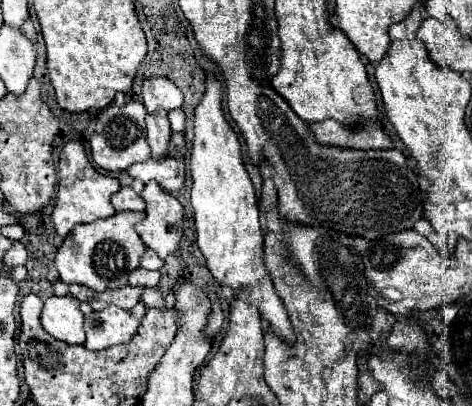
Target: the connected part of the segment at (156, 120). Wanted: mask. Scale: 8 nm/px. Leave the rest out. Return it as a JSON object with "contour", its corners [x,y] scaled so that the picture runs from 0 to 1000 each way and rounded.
{"contour":[[[347,271],[309,286],[309,345],[322,365],[322,389],[343,389],[352,379],[360,325],[360,300]]]}

